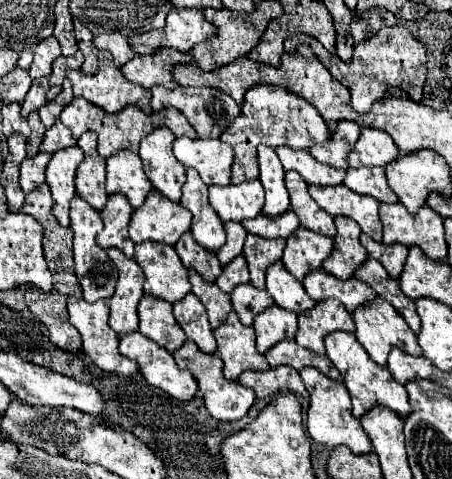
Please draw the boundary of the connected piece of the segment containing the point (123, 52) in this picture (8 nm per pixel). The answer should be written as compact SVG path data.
M118 32L94 36L94 44L96 44L96 48L100 48L100 50L108 50L108 52L114 56L114 64L116 64L118 68L122 68L128 60L132 60L132 58L136 56L136 52L130 48L128 40L126 40L122 34L118 34Z

